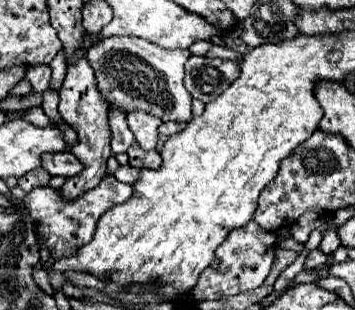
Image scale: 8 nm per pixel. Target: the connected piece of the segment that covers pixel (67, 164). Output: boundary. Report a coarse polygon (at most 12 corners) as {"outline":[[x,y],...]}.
{"outline":[[70,152],[44,154],[50,176],[76,176],[80,160]]}

